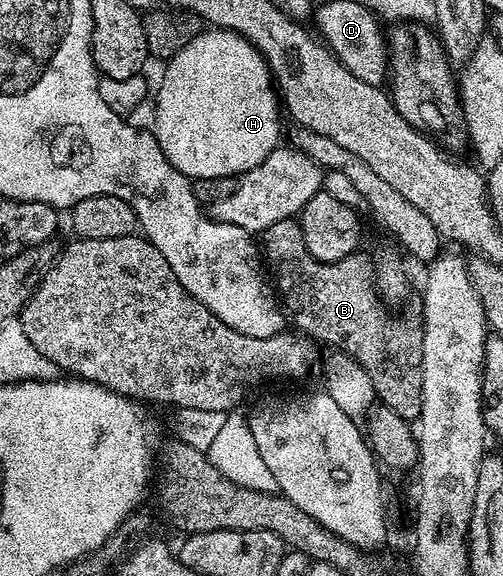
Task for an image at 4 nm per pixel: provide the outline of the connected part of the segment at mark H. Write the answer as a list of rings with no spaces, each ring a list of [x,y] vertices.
[[[208,27],[205,30],[205,33],[200,33],[197,37],[189,36],[187,43],[173,57],[167,58],[165,65],[168,66],[164,69],[160,90],[157,93],[155,90],[154,93],[154,101],[156,97],[156,126],[154,126],[156,142],[162,147],[166,159],[170,159],[170,163],[174,163],[174,167],[178,167],[178,171],[182,171],[184,177],[195,179],[197,182],[199,182],[198,180],[212,181],[215,177],[233,176],[232,178],[235,178],[237,175],[243,175],[246,171],[258,167],[258,163],[262,163],[262,159],[266,159],[266,155],[270,155],[270,151],[278,148],[279,141],[276,140],[280,137],[280,113],[282,117],[282,105],[278,100],[277,90],[274,88],[272,71],[264,62],[264,56],[241,33],[235,33],[232,29]]]

